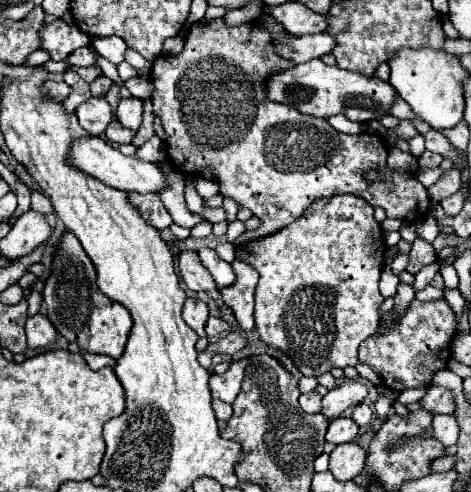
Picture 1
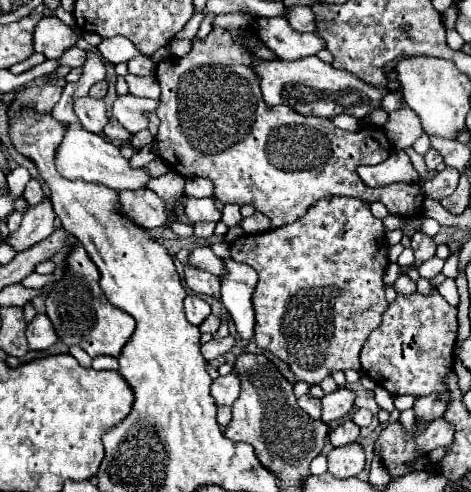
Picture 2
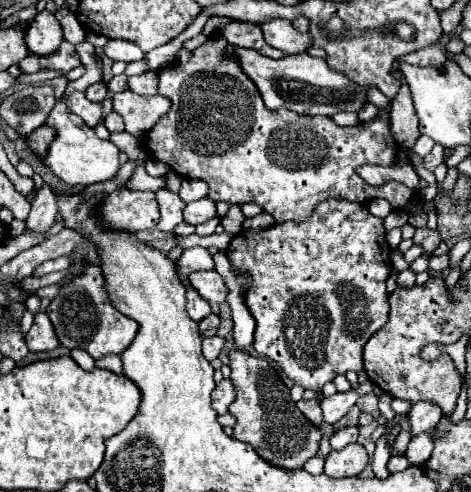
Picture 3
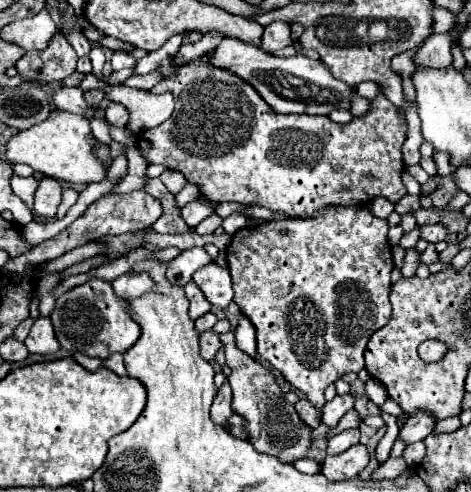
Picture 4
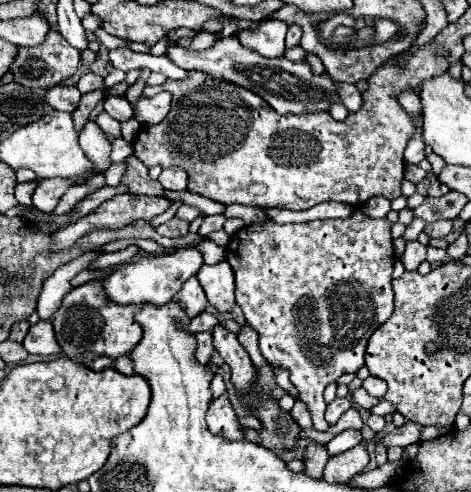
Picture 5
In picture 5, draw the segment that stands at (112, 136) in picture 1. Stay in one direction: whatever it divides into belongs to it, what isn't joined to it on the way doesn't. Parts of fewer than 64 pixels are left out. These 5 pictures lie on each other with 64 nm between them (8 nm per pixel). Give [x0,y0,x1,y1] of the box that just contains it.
[104,96,132,120]

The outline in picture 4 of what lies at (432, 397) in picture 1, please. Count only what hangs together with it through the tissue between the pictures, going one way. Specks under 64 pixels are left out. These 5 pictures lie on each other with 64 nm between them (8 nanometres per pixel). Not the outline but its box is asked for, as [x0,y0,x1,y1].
[398,416,434,444]

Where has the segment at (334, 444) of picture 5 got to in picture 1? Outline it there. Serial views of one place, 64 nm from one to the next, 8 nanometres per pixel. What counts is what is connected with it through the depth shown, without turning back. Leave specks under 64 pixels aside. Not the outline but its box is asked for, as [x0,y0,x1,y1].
[326,418,358,444]

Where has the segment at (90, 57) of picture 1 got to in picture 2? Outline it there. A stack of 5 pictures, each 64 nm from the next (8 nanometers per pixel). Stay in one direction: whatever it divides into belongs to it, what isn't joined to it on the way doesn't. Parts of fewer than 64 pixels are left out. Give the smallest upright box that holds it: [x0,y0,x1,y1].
[58,46,84,68]

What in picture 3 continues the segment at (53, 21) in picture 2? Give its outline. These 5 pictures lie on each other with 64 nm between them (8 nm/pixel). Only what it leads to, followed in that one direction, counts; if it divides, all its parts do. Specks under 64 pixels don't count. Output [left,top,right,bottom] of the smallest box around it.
[24,10,62,54]

